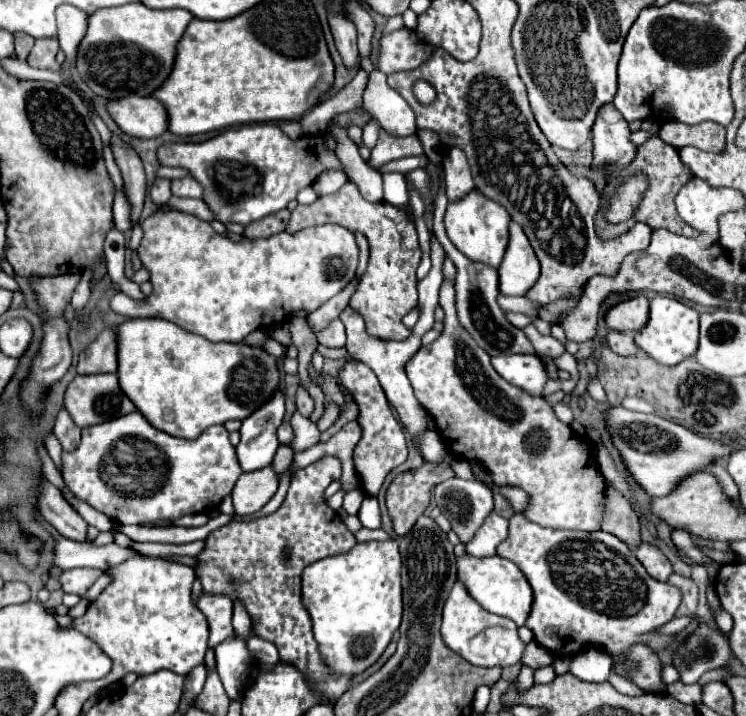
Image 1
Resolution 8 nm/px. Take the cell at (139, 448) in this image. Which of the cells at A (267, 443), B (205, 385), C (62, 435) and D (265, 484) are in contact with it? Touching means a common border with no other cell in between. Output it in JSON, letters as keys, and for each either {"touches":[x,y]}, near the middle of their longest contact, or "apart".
{"A":{"touches":[237,459]},"B":{"touches":[171,433]},"C":{"touches":[76,446]},"D":{"touches":[235,482]}}

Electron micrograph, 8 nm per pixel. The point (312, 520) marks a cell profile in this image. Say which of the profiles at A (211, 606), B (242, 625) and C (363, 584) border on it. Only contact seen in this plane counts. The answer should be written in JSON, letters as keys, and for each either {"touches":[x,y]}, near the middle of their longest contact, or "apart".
{"A":{"touches":[218,592]},"B":{"touches":[245,608]},"C":{"touches":[309,615]}}

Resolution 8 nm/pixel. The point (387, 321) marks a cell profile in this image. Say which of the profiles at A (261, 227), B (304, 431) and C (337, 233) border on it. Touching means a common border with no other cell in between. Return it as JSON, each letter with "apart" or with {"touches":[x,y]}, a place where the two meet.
{"A":{"touches":[289,220]},"B":"apart","C":{"touches":[319,225]}}

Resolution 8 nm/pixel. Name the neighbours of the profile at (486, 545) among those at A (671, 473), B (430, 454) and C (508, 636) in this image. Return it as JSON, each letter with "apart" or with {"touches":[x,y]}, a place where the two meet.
{"A":"apart","B":"apart","C":"apart"}

